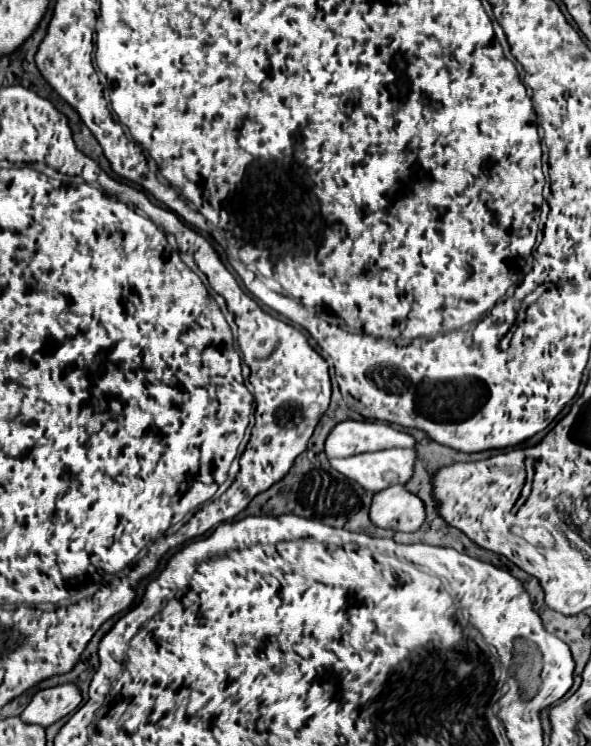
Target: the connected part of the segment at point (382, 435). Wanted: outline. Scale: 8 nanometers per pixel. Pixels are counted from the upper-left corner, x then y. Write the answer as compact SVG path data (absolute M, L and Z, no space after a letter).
M341 421L325 441L327 457L351 457L367 451L391 447L413 447L415 439L409 433L397 431L383 421Z

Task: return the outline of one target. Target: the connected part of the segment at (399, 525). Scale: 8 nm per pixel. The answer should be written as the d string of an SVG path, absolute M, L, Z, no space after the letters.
M395 485L373 497L369 515L377 527L413 533L425 523L425 505L403 485Z

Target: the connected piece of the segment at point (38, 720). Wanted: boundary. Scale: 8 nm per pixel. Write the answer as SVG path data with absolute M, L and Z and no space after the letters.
M65 683L65 685L51 687L51 689L43 689L33 695L31 703L21 713L21 719L27 723L49 727L61 717L73 713L81 701L83 697L75 683Z

